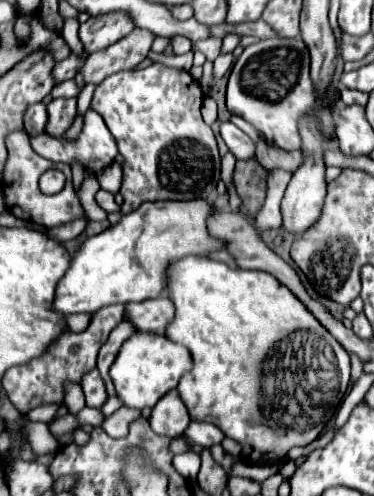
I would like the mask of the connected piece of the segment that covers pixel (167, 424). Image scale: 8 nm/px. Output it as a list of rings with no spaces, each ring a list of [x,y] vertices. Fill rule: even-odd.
[[[172,390],[172,394],[160,398],[160,402],[152,408],[150,426],[160,436],[178,438],[184,434],[188,424],[190,424],[190,414],[178,396],[178,390]]]

